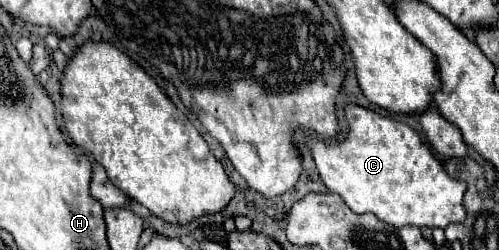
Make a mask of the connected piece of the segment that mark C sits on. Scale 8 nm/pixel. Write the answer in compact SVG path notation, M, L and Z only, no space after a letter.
M349 105L345 109L349 121L349 137L341 145L327 145L319 139L307 139L307 145L313 153L317 163L319 175L331 193L337 193L351 211L355 213L373 213L379 221L391 227L415 225L415 227L429 227L429 229L445 229L449 223L461 223L467 217L463 195L467 191L467 183L457 181L447 175L439 157L431 153L431 149L421 141L419 133L409 125L381 117L371 109L363 109L357 105Z

